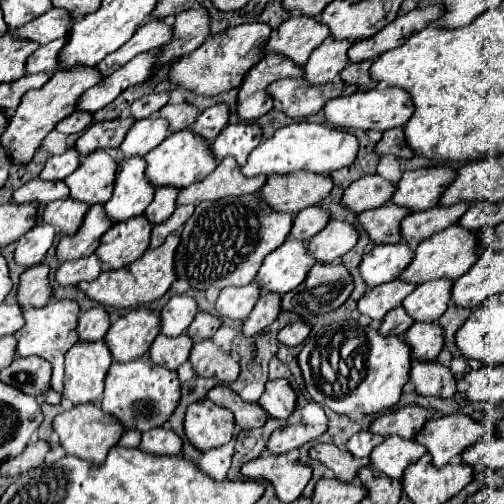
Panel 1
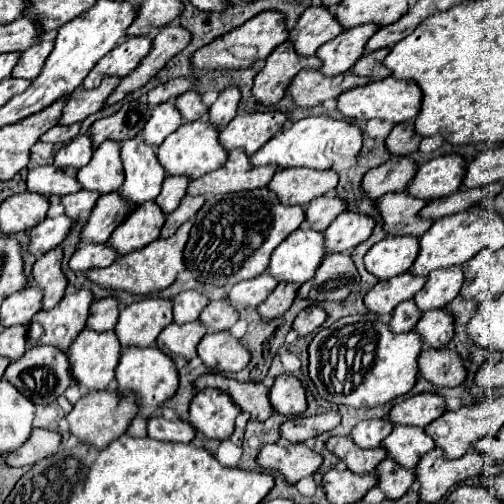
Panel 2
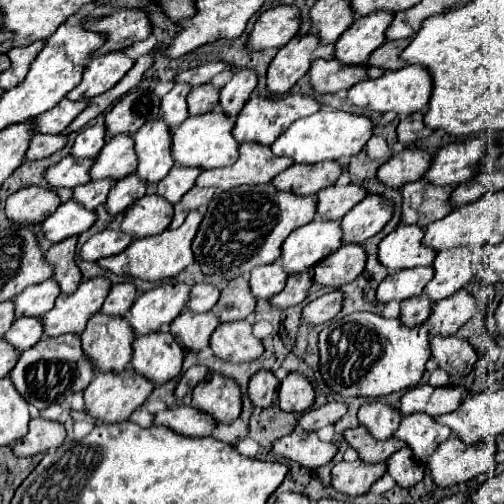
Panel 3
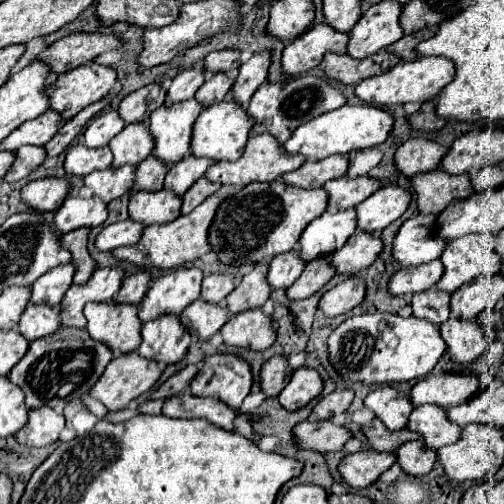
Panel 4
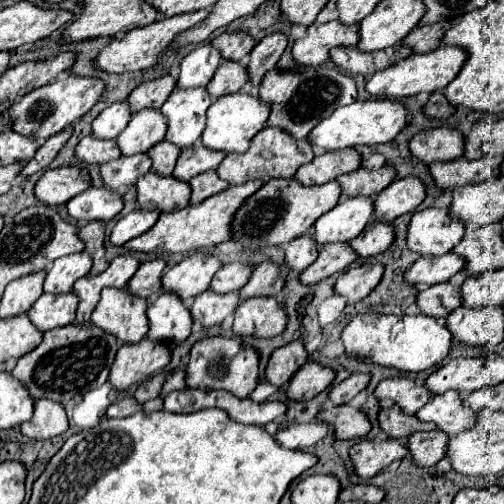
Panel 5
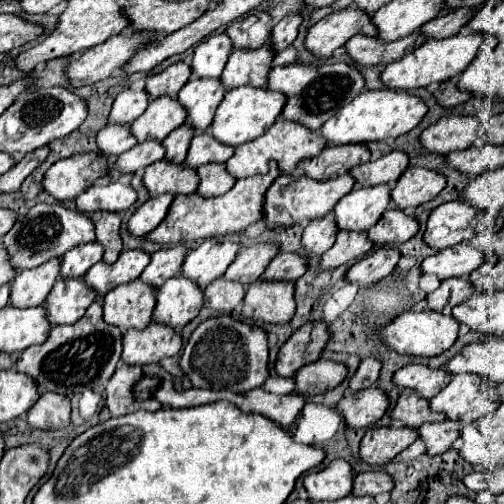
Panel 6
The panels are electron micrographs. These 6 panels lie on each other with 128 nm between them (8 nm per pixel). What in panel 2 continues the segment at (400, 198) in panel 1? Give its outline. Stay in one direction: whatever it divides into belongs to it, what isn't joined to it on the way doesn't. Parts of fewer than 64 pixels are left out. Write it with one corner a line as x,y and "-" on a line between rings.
452,154
434,158
418,168
406,192
410,196
418,196
418,200
436,200
456,192
460,188
464,174
466,170
462,156

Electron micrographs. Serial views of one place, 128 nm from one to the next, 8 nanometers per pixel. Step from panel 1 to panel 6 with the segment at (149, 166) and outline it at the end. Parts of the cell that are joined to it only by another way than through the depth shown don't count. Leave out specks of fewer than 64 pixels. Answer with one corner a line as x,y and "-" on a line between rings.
238,86
224,94
224,100
216,108
214,122
210,126
210,134
226,144
226,146
240,146
244,142
250,142
258,136
262,136
280,116
284,106
284,94
270,92
264,88
252,88
252,86

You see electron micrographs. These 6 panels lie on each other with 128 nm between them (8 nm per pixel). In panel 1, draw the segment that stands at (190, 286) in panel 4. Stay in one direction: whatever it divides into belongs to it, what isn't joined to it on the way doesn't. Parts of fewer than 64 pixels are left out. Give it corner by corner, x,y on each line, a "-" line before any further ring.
138,308
120,316
110,326
102,342
108,346
116,362
132,362
148,352
158,330
160,318
148,308

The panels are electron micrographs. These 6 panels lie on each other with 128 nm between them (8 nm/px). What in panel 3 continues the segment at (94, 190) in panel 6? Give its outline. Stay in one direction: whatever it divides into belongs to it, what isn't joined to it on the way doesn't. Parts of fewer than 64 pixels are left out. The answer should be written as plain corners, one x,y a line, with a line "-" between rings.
68,200
66,204
60,204
58,210
42,222
42,232
52,244
56,244
70,236
86,232
94,224
94,220
96,214
92,210
86,210
74,200

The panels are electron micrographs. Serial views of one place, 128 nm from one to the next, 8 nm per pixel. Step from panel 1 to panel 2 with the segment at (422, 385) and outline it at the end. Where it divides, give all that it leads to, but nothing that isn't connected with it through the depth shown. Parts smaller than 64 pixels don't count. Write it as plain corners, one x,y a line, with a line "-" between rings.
422,348
418,358
418,370
424,380
438,388
460,386
466,378
466,370
456,352
450,350
432,350

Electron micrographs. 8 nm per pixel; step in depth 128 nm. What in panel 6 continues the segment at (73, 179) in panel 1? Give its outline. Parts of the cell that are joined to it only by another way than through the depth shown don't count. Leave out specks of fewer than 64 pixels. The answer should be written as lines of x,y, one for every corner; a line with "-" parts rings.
160,96
148,104
148,108
130,124
130,134
136,136
138,144
144,140
164,140
174,128
186,120
184,108
178,100

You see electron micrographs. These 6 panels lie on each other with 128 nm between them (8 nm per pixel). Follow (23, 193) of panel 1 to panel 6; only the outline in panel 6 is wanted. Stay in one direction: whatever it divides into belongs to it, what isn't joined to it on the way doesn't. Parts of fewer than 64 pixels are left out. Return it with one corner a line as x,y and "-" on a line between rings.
108,124
102,128
96,136
96,146
106,156
120,156
128,152
132,146
136,146
136,138
130,136
128,126
116,126

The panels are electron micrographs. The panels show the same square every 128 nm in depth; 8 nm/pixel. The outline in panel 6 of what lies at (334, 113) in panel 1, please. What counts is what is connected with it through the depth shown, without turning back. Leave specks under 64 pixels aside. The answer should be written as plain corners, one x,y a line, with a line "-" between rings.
466,32
450,36
450,38
444,38
444,40
428,40
426,44
416,48
416,52
400,58
396,62
390,62
382,70
380,80
382,80
384,88
388,88
388,90
404,90
404,92
452,80
460,72
464,72
466,66
474,60
482,40
484,40
484,36
480,36
480,34
466,34

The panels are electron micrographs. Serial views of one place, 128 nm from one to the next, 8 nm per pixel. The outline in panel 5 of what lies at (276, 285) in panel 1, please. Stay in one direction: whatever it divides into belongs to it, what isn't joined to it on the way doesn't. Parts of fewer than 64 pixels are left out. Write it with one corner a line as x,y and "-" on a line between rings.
348,198
320,216
312,226
312,238
318,248
356,238
372,216
372,198

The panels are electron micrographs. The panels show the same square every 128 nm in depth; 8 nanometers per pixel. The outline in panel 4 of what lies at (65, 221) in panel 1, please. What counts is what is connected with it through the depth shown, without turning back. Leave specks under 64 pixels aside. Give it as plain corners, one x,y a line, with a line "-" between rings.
120,166
120,168
106,168
100,172
92,172
90,176
84,176
84,186
92,190
94,196
102,198
106,204
114,198
120,198
126,194
132,186
134,178
134,166

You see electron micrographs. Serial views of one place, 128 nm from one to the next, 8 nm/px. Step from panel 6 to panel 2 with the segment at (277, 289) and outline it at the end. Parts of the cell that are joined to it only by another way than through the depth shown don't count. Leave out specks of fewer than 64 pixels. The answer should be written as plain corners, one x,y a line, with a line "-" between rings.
208,332
198,344
198,356
202,358
206,368
218,372
240,372
250,362
250,352
242,346
240,340
232,338
228,332

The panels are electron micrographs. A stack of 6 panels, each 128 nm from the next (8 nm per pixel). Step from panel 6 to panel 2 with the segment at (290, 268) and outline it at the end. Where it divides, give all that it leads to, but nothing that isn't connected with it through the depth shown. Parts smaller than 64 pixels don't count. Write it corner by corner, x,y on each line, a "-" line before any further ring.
228,300
210,302
200,314
200,322
208,328
208,332
228,330
236,320
238,320
238,312

